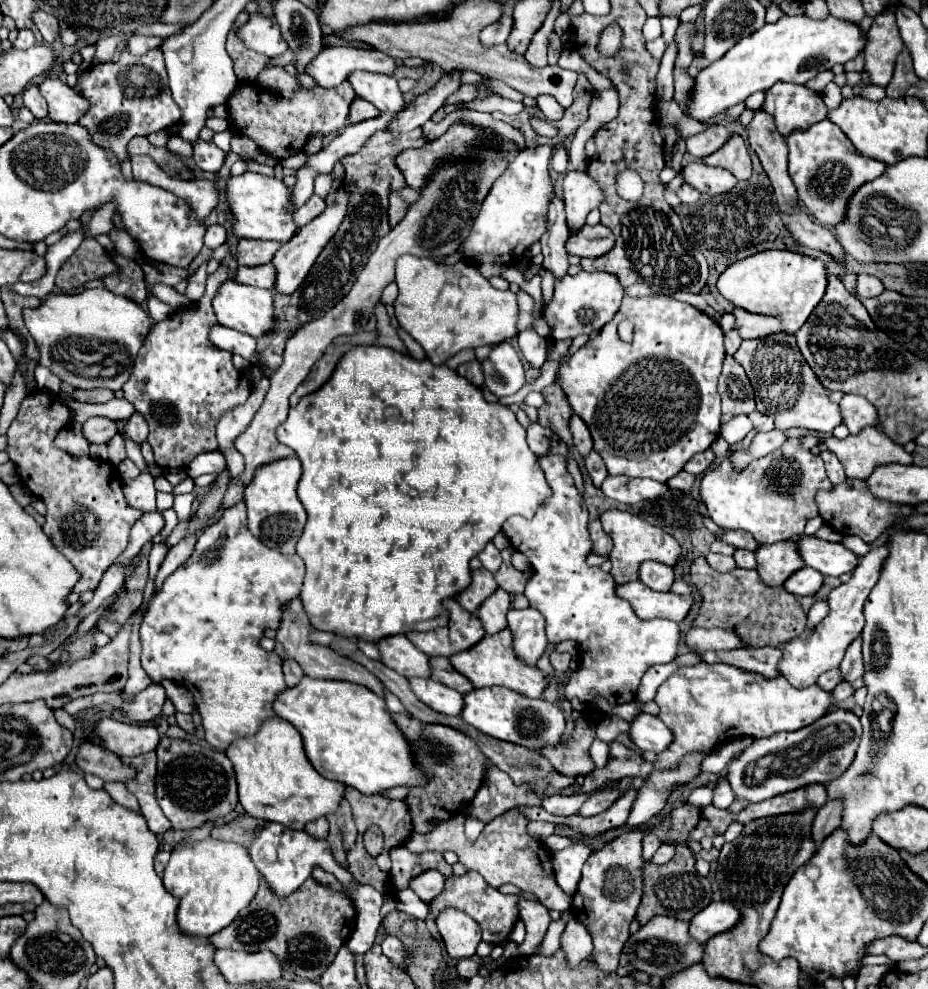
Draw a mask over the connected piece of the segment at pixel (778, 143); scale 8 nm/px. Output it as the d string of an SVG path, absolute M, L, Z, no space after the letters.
M762 110L754 112L752 122L746 126L746 134L748 134L748 142L752 150L758 154L762 168L766 170L772 182L780 208L786 210L794 200L798 200L796 188L788 176L786 138L776 132L772 116Z

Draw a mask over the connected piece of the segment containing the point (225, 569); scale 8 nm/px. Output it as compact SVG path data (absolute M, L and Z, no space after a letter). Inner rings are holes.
M240 502L224 510L224 518L218 524L208 526L188 558L172 576L168 576L160 592L150 600L148 612L140 626L142 640L142 668L152 682L170 678L186 686L202 716L206 742L224 752L236 738L252 736L266 718L274 716L272 704L280 692L286 690L282 674L282 658L274 652L266 652L260 646L266 628L276 630L282 618L282 606L300 594L304 580L304 562L298 556L282 556L274 552L252 532L246 524L246 504ZM220 544L216 562L208 564L206 550Z

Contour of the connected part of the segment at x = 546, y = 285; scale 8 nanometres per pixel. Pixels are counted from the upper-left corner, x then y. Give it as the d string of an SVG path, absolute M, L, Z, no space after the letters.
M544 272L544 276L542 276L542 294L544 294L544 302L550 302L552 300L552 290L554 290L554 276L552 276L552 272Z

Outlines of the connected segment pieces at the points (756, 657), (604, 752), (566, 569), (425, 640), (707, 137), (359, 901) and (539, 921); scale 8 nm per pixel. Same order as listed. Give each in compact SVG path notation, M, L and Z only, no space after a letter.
M764 646L764 648L740 648L740 650L730 650L730 652L696 652L704 662L708 664L732 664L738 668L744 668L748 672L758 672L766 678L778 676L776 664L782 658L782 650L774 646Z
M594 740L592 748L590 748L590 756L594 758L594 764L596 764L596 768L604 768L604 764L608 762L608 752L610 752L610 746L608 746L606 742Z
M542 456L540 466L552 488L552 496L544 500L532 520L512 516L502 528L512 548L522 552L534 570L524 596L546 618L546 636L550 642L574 640L578 644L580 666L572 672L564 690L566 698L578 698L590 707L598 696L616 704L630 702L648 666L668 664L676 658L680 628L672 620L640 620L632 606L616 596L618 584L614 578L586 564L592 542L586 528L588 510L582 494L576 490L562 456Z
M446 600L444 606L450 612L450 622L444 628L436 628L432 632L408 632L408 640L418 646L428 656L444 656L450 658L458 652L464 652L478 644L484 638L484 628L480 618L472 612L466 612L456 604L456 600Z
M708 126L706 132L690 136L686 140L686 146L694 158L704 158L704 156L720 150L722 144L728 142L728 136L730 136L730 132L724 126Z
M360 884L356 890L352 890L350 886L344 886L344 890L354 898L356 912L358 912L356 928L348 938L346 946L352 948L352 952L356 954L364 954L374 944L376 932L380 928L380 922L382 922L380 908L382 908L384 896L368 884Z
M520 896L518 910L520 910L520 918L526 928L526 940L518 946L518 954L530 956L530 954L536 954L538 948L542 946L542 940L546 936L546 930L548 930L552 918L550 918L548 908L544 908L540 902L532 902L524 896Z

